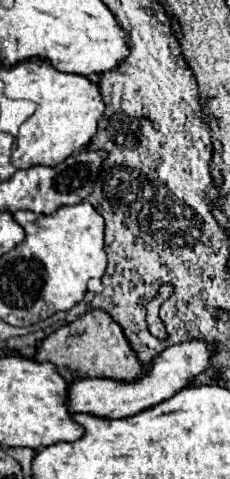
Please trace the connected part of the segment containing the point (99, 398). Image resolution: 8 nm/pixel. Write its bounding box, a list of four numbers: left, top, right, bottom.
[66,341,212,419]

